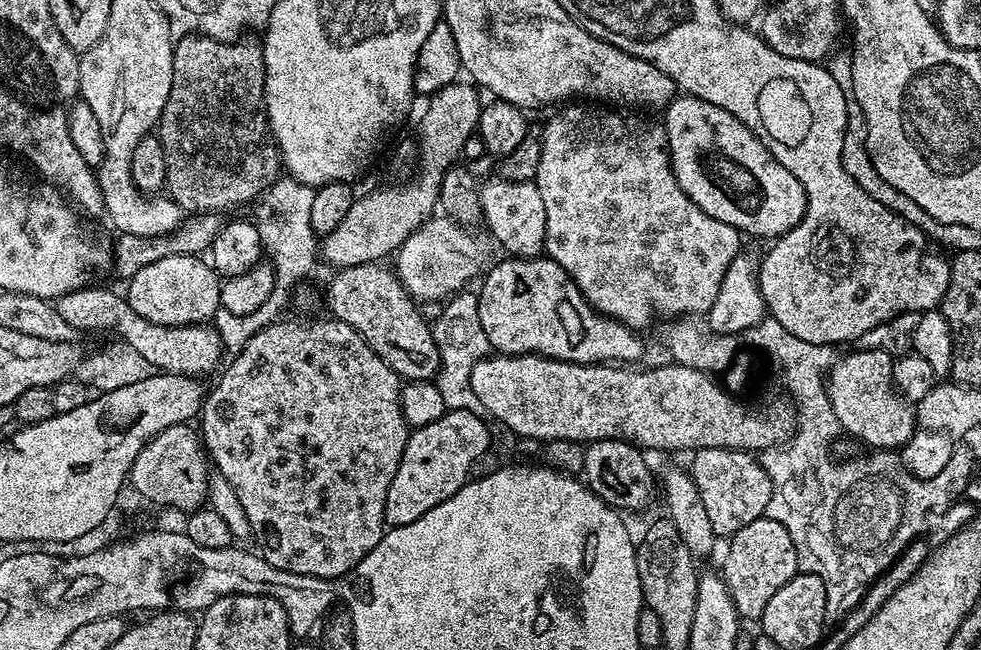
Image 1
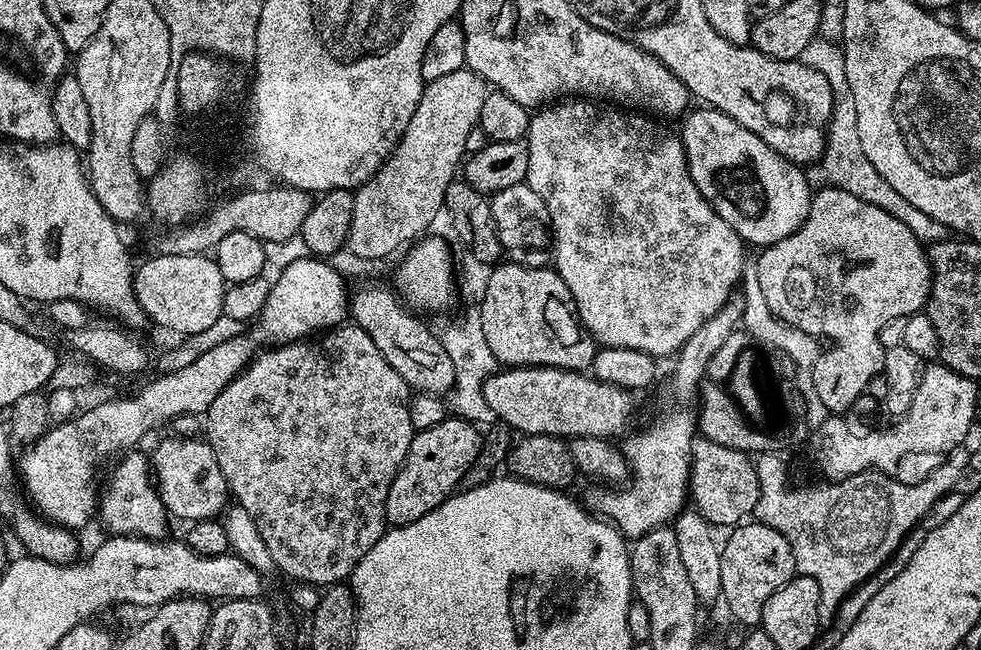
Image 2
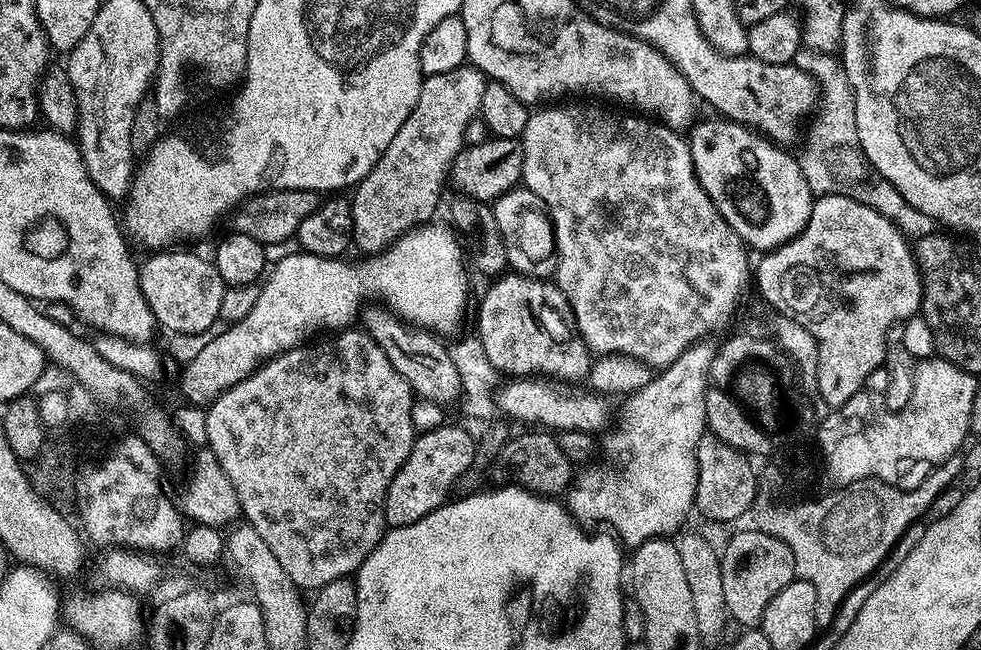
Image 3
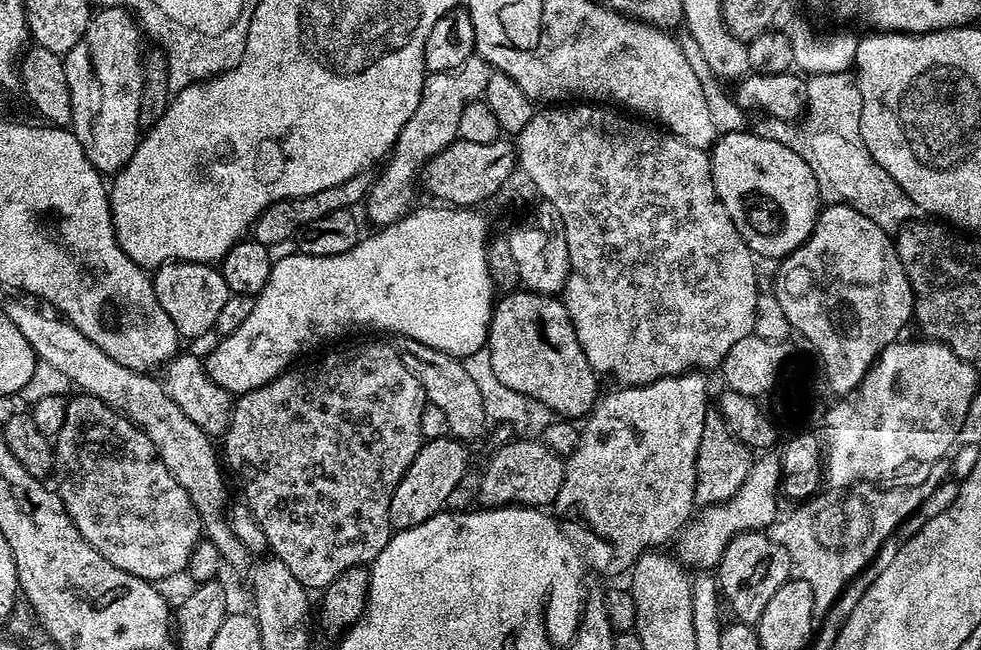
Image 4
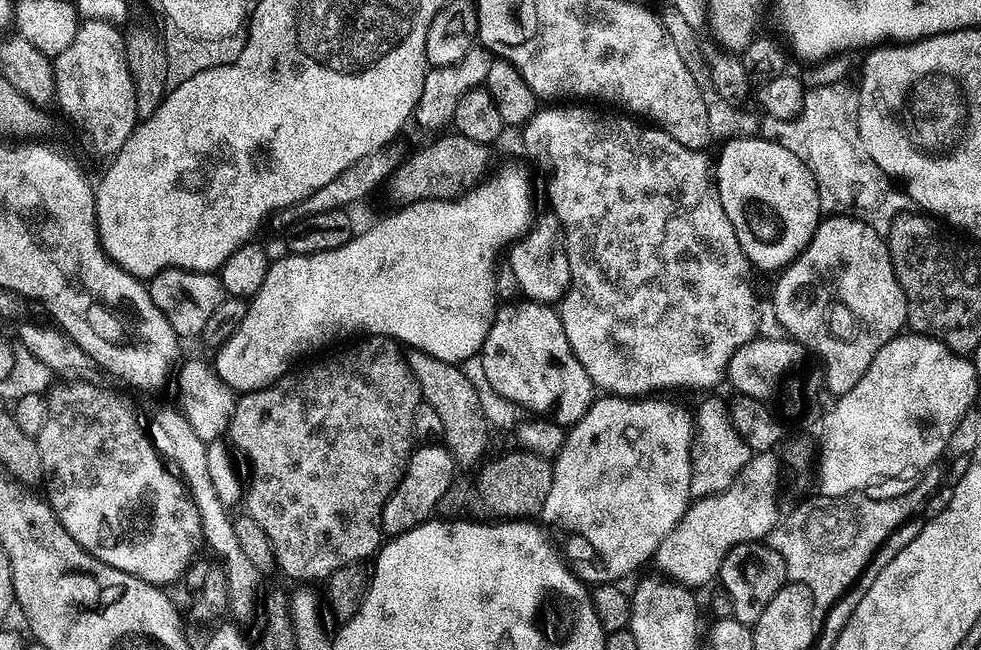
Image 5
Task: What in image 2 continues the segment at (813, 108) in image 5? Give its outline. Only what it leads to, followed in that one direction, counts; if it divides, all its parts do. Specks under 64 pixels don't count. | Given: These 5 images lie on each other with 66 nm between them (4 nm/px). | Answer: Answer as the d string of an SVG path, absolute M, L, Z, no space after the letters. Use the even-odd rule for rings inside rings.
M827 39L812 40L806 50L802 50L799 59L801 64L810 66L810 70L818 70L830 82L832 91L832 119L828 121L824 154L818 161L820 176L825 185L846 190L846 194L854 194L854 198L862 198L862 202L870 202L870 206L878 206L878 210L886 210L886 214L894 214L898 222L903 222L925 245L937 244L939 240L949 239L950 229L942 222L930 218L930 214L922 214L918 206L906 202L878 170L874 170L874 162L866 158L866 150L862 150L862 138L858 138L858 114L854 106L854 94L850 94L850 82L846 82L846 62L844 49L839 43Z

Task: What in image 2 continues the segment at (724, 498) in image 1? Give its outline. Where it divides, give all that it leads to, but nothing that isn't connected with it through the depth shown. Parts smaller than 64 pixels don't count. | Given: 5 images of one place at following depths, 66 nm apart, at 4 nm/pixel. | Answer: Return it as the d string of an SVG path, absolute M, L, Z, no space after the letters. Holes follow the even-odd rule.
M693 439L690 500L712 526L736 526L747 521L760 502L760 474L753 457L747 452L730 450L730 446L718 446L718 442Z

